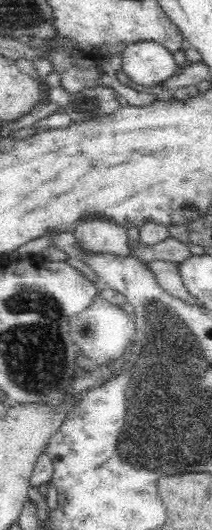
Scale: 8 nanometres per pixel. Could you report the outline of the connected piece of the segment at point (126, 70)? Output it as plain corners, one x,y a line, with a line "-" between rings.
154,42
132,43
121,53
122,73
140,87
154,87
174,75
173,55

